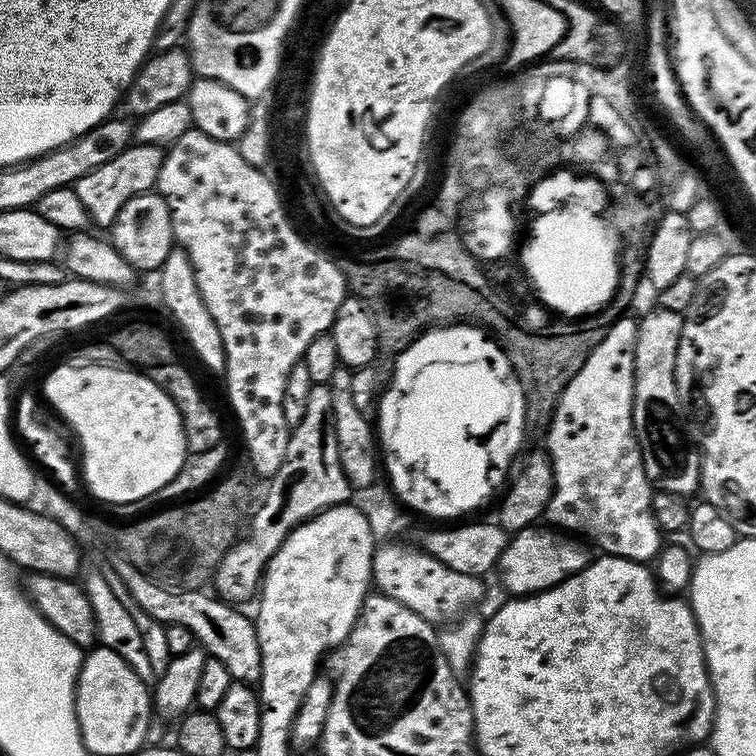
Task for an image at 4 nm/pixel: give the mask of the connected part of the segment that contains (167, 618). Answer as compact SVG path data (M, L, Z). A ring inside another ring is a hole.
M120 558L113 565L126 584L128 592L137 602L143 612L163 625L181 624L190 633L194 634L199 647L203 648L209 657L218 660L226 666L232 678L238 682L257 683L261 674L261 650L258 646L257 630L253 619L241 612L241 609L228 604L213 595L204 594L201 589L178 592L168 592L135 568L131 561Z

